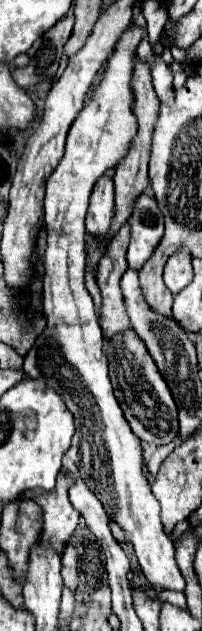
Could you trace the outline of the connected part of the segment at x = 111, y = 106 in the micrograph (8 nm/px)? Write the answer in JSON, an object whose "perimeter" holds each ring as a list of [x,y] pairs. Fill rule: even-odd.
{"perimeter":[[[131,24],[125,30],[101,72],[97,88],[85,102],[67,134],[65,156],[47,180],[45,224],[49,234],[43,280],[43,312],[47,326],[25,356],[25,374],[29,378],[43,378],[49,388],[59,392],[65,406],[73,414],[75,436],[67,456],[79,468],[81,478],[101,500],[109,516],[129,534],[147,582],[165,590],[183,592],[185,580],[177,568],[173,542],[163,532],[159,520],[159,504],[151,494],[148,479],[143,474],[141,440],[131,432],[113,394],[107,356],[103,354],[103,334],[93,310],[93,298],[83,284],[87,258],[85,216],[91,190],[109,168],[115,168],[119,160],[125,158],[129,144],[137,134],[131,80],[133,68],[137,64],[137,48],[145,36],[147,28],[139,28],[137,24]]]}

